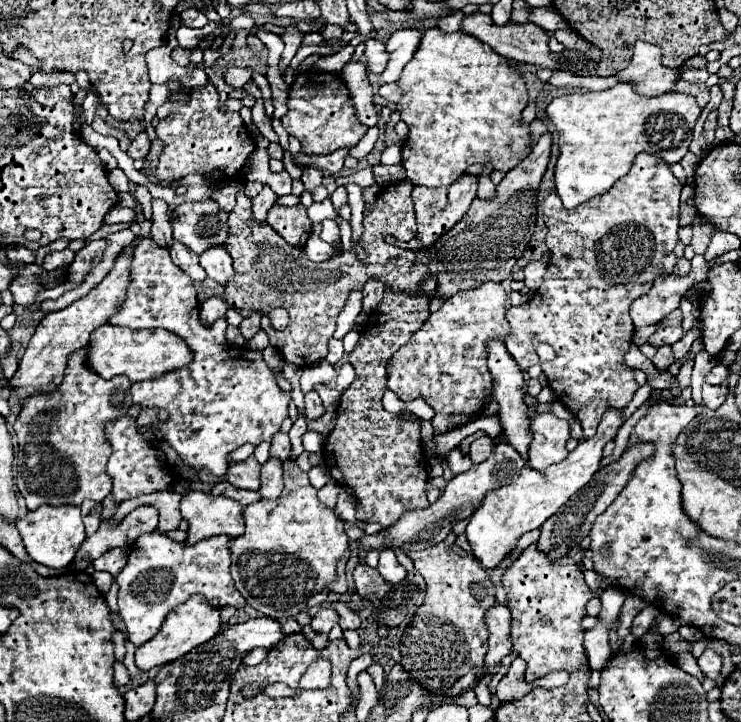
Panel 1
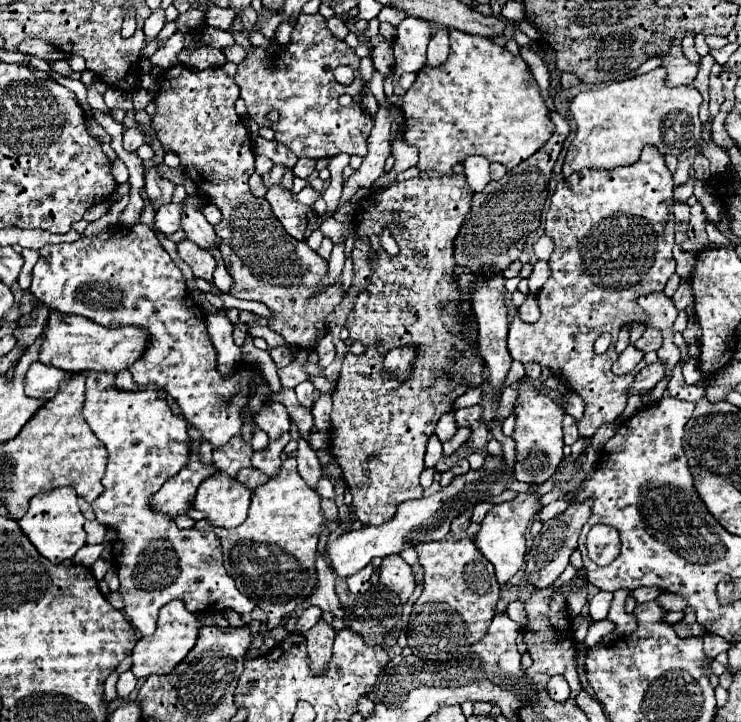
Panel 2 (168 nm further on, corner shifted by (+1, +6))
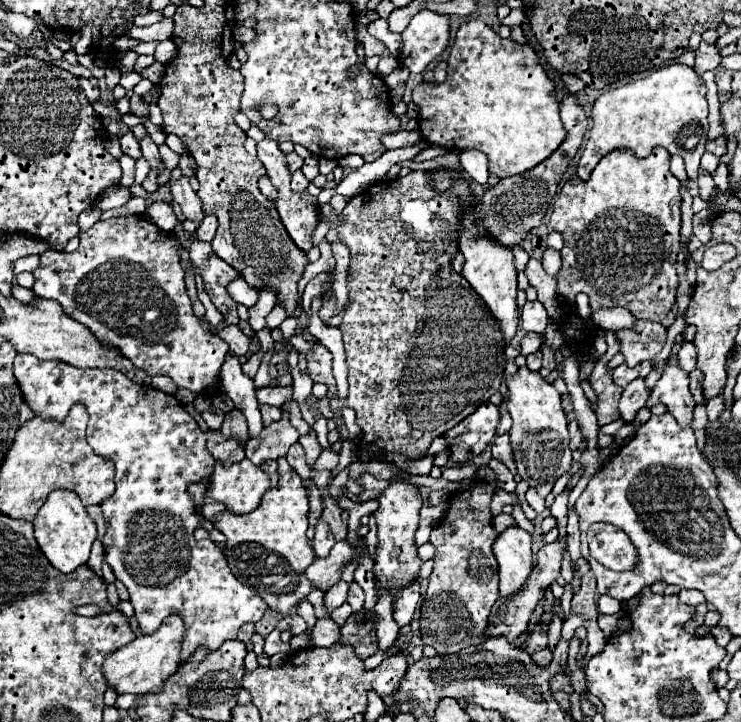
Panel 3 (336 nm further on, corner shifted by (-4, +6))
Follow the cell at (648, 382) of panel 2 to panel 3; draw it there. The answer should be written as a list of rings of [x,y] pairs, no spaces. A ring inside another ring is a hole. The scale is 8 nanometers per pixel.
[[[642,377],[634,379],[634,381],[624,389],[624,393],[622,393],[622,397],[620,397],[620,405],[618,405],[618,409],[620,409],[620,419],[622,419],[624,423],[632,423],[634,417],[636,417],[636,413],[638,413],[638,411],[644,407],[644,403],[648,401],[648,395],[650,395],[650,391],[646,389],[644,379],[642,379]]]

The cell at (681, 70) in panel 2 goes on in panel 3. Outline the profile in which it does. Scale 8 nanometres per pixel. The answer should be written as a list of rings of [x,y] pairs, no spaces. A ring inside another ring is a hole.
[[[700,43],[700,49],[696,51],[696,73],[702,75],[704,71],[712,71],[720,65],[720,49],[716,47],[716,43]]]

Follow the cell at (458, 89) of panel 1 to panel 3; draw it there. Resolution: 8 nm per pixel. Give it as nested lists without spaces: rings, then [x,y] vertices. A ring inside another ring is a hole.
[[[482,19],[464,23],[448,57],[446,83],[428,85],[422,83],[414,89],[412,101],[420,107],[420,131],[430,145],[448,147],[450,151],[480,149],[490,159],[490,171],[498,179],[524,173],[544,159],[548,159],[566,139],[554,95],[554,83],[548,79],[538,55],[530,45],[520,45],[514,39],[502,39]]]

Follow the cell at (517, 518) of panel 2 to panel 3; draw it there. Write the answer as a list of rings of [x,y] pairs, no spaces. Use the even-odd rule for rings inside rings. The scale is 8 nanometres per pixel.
[[[510,527],[498,535],[494,543],[494,555],[498,561],[500,595],[516,595],[528,581],[532,573],[532,539],[520,527]]]

